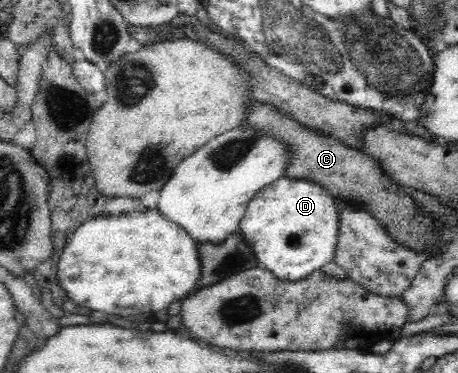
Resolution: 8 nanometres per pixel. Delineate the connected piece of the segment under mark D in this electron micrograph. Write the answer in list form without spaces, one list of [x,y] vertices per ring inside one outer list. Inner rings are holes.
[[[283,176],[262,187],[249,201],[238,229],[246,244],[252,249],[260,268],[271,271],[280,280],[299,281],[326,263],[334,261],[338,242],[337,199],[325,188],[305,179]]]

